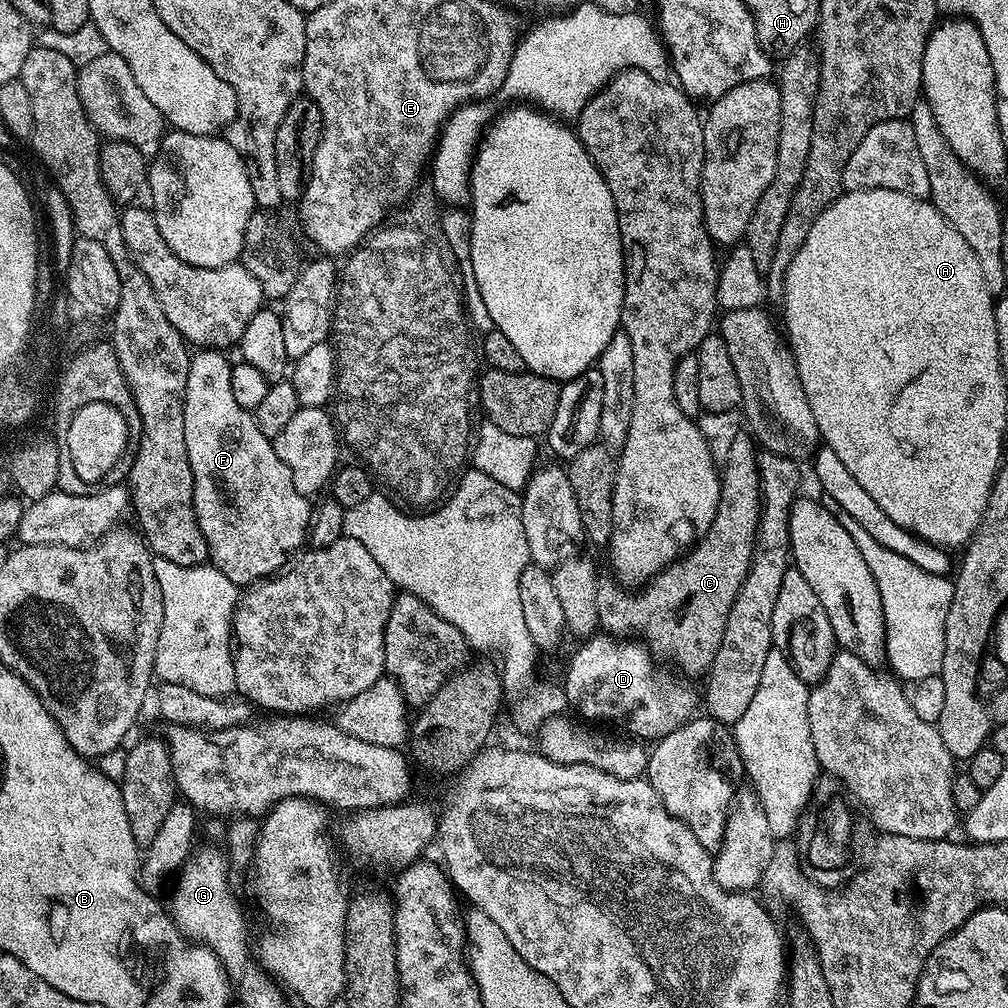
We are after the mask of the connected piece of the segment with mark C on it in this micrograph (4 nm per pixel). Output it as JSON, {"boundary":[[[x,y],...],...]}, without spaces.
{"boundary":[[[741,430],[726,450],[720,472],[720,501],[714,522],[703,529],[696,543],[675,564],[669,564],[658,575],[631,596],[629,589],[615,579],[597,579],[594,602],[598,602],[600,628],[609,636],[639,638],[657,657],[665,656],[681,668],[683,675],[703,677],[722,646],[722,634],[726,634],[726,618],[730,618],[730,606],[746,582],[750,570],[750,558],[754,554],[754,542],[760,522],[760,475],[758,474],[758,444],[747,431]]]}

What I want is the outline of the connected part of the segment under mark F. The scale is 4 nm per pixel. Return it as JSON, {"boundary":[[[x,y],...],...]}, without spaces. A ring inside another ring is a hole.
{"boundary":[[[206,348],[191,357],[184,391],[186,454],[190,454],[194,474],[194,510],[208,543],[210,563],[237,586],[251,586],[279,573],[289,563],[288,555],[309,535],[314,508],[309,497],[294,490],[286,462],[278,458],[269,436],[258,430],[255,415],[238,406],[230,390],[233,361],[224,356],[223,351]]]}

